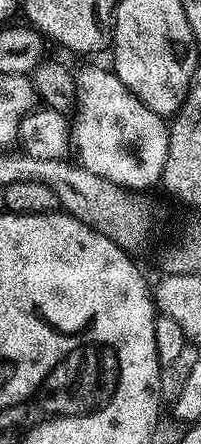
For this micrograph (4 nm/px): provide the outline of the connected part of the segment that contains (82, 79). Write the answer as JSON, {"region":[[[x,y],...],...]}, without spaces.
{"region":[[[85,67],[79,71],[77,75],[77,106],[75,108],[75,116],[71,123],[71,141],[75,146],[75,155],[79,158],[80,166],[86,167],[91,173],[95,173],[99,177],[103,177],[107,181],[111,181],[115,185],[128,189],[133,193],[141,193],[146,189],[144,187],[157,187],[161,181],[163,173],[163,165],[167,165],[167,149],[169,148],[169,123],[162,116],[155,114],[151,109],[147,109],[147,105],[143,105],[143,101],[139,101],[139,97],[135,97],[135,93],[131,93],[131,89],[127,89],[127,85],[123,85],[123,81],[119,81],[119,77],[112,70],[104,71],[101,67]]]}

